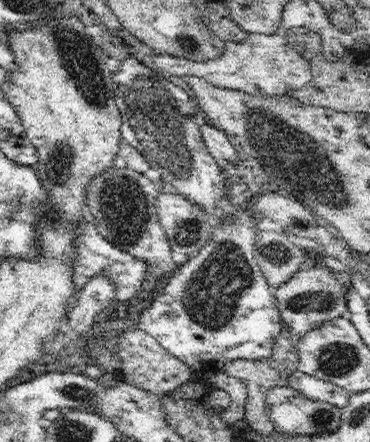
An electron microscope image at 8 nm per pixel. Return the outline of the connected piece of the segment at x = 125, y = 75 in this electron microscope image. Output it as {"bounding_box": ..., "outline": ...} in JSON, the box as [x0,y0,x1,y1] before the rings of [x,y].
{"bounding_box":[110,55,229,207],"outline":[[[126,55],[116,73],[111,73],[110,79],[114,91],[113,99],[121,113],[121,137],[136,148],[151,163],[151,167],[161,173],[162,180],[172,183],[178,193],[209,207],[222,199],[229,200],[222,172],[216,160],[207,153],[202,141],[197,118],[199,111],[193,95],[182,86],[174,84],[172,79],[166,79],[160,71],[152,70],[142,61],[138,61],[134,55]]]}

